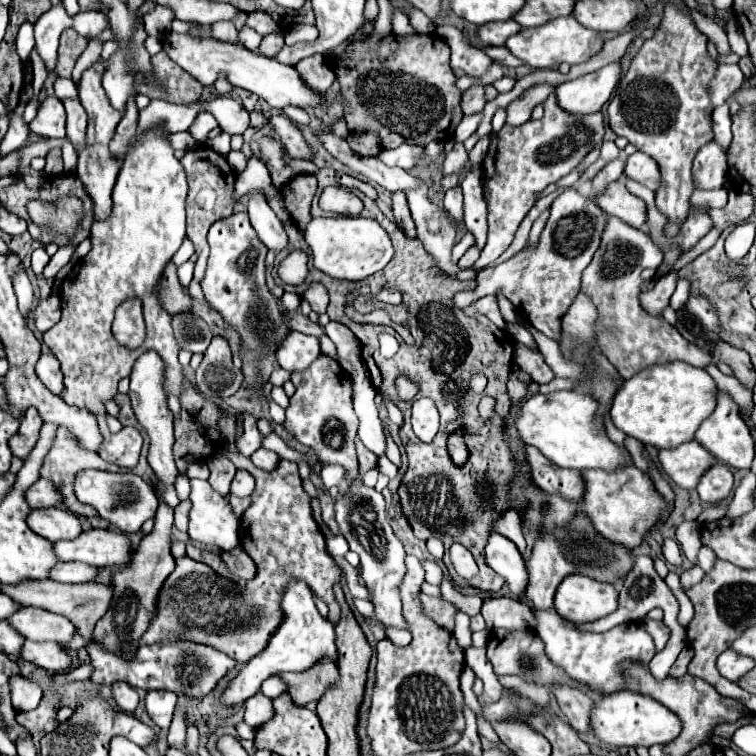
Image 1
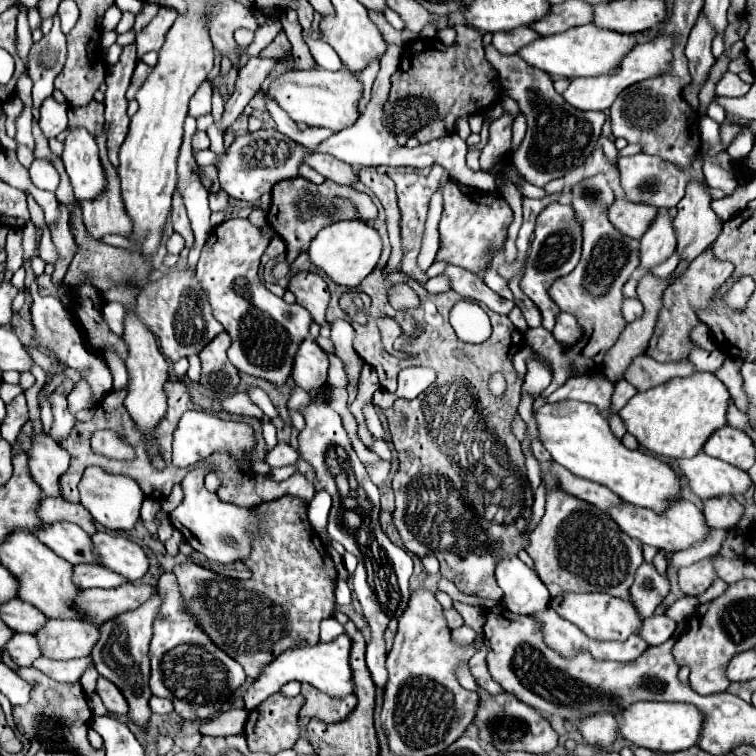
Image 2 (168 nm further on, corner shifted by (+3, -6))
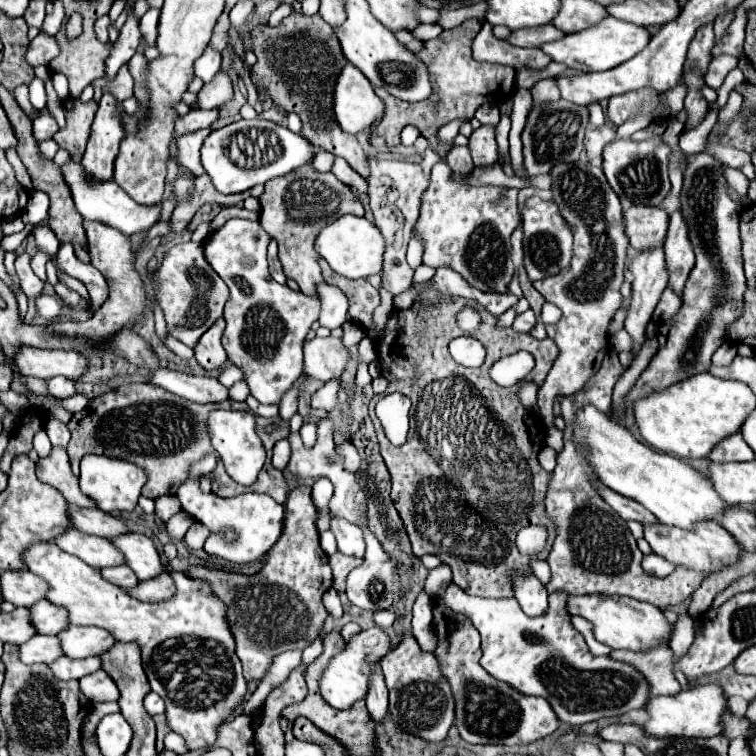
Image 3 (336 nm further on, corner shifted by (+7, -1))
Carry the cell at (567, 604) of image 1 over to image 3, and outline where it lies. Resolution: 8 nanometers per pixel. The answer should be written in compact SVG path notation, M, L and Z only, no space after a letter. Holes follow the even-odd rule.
M569 595L567 599L567 611L569 615L579 615L587 619L593 625L593 635L597 641L613 647L613 649L633 649L633 651L643 651L643 647L653 647L655 643L667 643L671 635L671 625L667 619L663 619L661 609L655 609L651 603L643 603L631 597L621 597L621 595Z

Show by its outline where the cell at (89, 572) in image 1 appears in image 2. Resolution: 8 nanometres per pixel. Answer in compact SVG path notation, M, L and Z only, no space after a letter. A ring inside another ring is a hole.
M79 564L75 566L73 578L81 588L117 588L125 584L123 576L111 572L109 568L103 568L101 564Z

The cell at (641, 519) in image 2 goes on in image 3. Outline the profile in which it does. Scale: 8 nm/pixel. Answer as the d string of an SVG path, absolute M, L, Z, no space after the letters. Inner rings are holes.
M713 519L701 521L695 525L695 529L689 529L689 531L671 527L671 525L663 525L663 523L651 523L651 525L643 525L643 533L655 553L659 553L661 557L665 557L667 561L671 561L675 565L683 565L693 571L715 573L715 571L723 569L725 565L735 563L741 553L735 539Z

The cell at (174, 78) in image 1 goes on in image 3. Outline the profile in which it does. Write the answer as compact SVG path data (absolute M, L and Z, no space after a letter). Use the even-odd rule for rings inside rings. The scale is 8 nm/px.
M123 65L115 77L115 81L111 81L109 85L109 91L119 99L119 101L125 101L129 97L133 97L133 77L129 75L129 69L127 65Z

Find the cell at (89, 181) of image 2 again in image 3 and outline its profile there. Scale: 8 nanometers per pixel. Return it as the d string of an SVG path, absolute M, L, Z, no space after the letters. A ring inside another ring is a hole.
M73 157L61 165L61 175L65 179L65 183L69 185L71 193L73 193L73 201L75 201L75 207L77 211L85 217L85 219L95 219L95 221L101 221L101 223L107 223L127 235L135 235L135 233L141 233L141 231L147 231L151 229L157 219L159 219L159 211L161 207L155 205L155 207L143 207L143 205L137 205L129 195L123 193L123 189L113 181L95 181L95 179L89 179L87 171L83 169L81 161L75 161Z

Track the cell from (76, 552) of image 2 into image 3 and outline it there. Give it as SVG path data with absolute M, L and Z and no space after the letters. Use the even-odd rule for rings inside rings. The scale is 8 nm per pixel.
M67 527L67 531L57 535L55 545L59 549L79 557L81 561L85 561L93 569L103 569L109 565L123 565L125 563L123 555L119 555L119 551L115 551L115 547L111 547L111 543L107 539L97 537L97 535L87 535L79 529L73 529L73 527Z

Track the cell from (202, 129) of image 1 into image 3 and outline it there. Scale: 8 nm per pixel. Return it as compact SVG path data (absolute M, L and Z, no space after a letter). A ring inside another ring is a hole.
M221 73L215 77L215 81L203 85L203 89L199 91L199 109L215 109L221 107L223 103L227 103L233 97L233 87L231 87L231 79L227 73Z

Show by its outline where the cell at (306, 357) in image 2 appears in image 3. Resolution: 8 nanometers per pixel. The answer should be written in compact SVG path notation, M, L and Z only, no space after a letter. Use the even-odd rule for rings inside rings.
M313 337L303 345L305 365L303 371L309 379L329 381L333 377L341 377L347 361L349 351L343 347L341 339L335 337Z

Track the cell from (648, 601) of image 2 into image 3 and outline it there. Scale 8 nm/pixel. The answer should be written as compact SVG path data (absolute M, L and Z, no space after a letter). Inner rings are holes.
M655 553L645 555L641 565L645 569L645 573L649 573L653 577L667 577L675 571L675 565L671 561L667 561L667 559L663 559L661 555L655 555Z

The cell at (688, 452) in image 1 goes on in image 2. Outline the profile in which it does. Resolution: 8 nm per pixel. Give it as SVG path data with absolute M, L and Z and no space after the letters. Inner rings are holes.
M699 452L695 458L679 460L679 466L691 484L691 490L701 500L745 494L753 486L753 480L745 470L711 458L705 452Z

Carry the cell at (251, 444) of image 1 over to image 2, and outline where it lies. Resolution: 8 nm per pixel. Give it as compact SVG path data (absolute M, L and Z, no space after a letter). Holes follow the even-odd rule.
M263 422L263 438L265 438L269 450L277 444L277 428L271 422Z

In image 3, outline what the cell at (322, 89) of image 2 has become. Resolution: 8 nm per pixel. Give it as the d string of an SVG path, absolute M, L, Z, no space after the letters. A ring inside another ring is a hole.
M347 63L337 75L333 113L345 133L367 131L367 127L383 117L383 103L375 95L371 81L351 63Z

